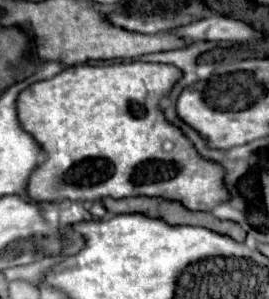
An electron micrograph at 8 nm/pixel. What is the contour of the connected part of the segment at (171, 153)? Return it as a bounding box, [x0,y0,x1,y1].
[17,60,229,210]

